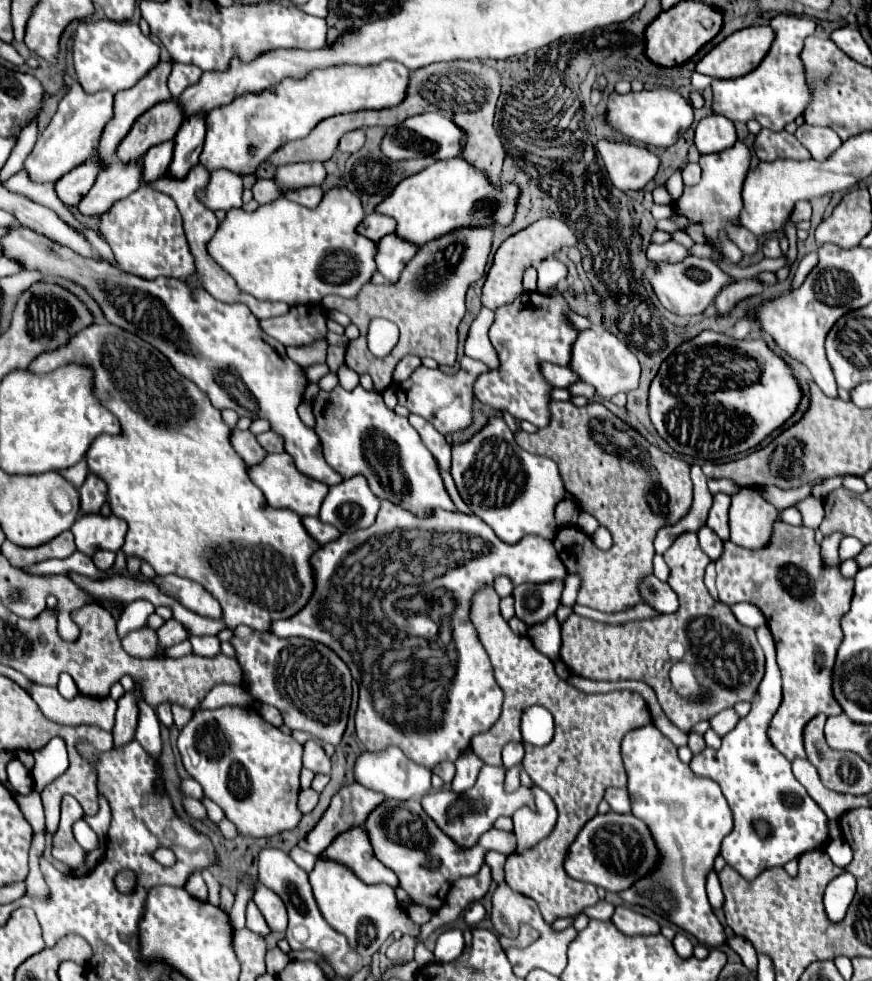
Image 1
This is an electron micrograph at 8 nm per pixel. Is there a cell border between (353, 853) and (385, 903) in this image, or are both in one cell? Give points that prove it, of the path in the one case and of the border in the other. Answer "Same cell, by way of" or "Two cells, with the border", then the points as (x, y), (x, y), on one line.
Two cells, with the border (318, 858), (344, 865), (367, 885), (384, 883), (394, 888)

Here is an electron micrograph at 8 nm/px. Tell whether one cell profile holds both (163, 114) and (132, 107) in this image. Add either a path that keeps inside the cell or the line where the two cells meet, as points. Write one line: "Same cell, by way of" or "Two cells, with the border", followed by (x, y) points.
Two cells, with the border (115, 157), (119, 143), (123, 141), (127, 133), (133, 128), (135, 121), (143, 113), (152, 109), (155, 105), (175, 99)

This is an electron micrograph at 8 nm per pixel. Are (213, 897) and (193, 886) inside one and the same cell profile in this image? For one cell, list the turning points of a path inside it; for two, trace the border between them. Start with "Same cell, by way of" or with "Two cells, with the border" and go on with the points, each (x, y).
Two cells, with the border (201, 871), (202, 877), (208, 887), (207, 901)

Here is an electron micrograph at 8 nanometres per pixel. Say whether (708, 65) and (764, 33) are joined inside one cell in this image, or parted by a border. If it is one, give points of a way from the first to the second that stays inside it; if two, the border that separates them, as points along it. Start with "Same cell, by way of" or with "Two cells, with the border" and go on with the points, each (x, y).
Same cell, by way of (734, 51)

